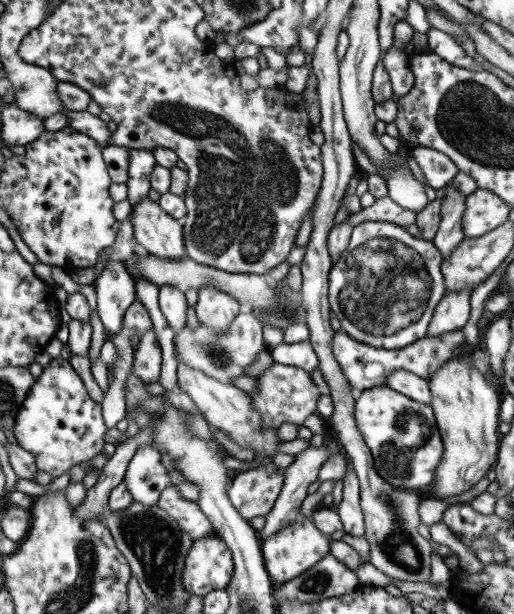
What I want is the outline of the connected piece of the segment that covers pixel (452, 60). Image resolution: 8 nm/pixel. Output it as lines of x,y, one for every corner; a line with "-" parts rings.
430,28
426,32
426,38
426,48
432,53
437,54
442,60
445,60
452,66
473,70
474,66
471,58
464,53
464,50
449,34

